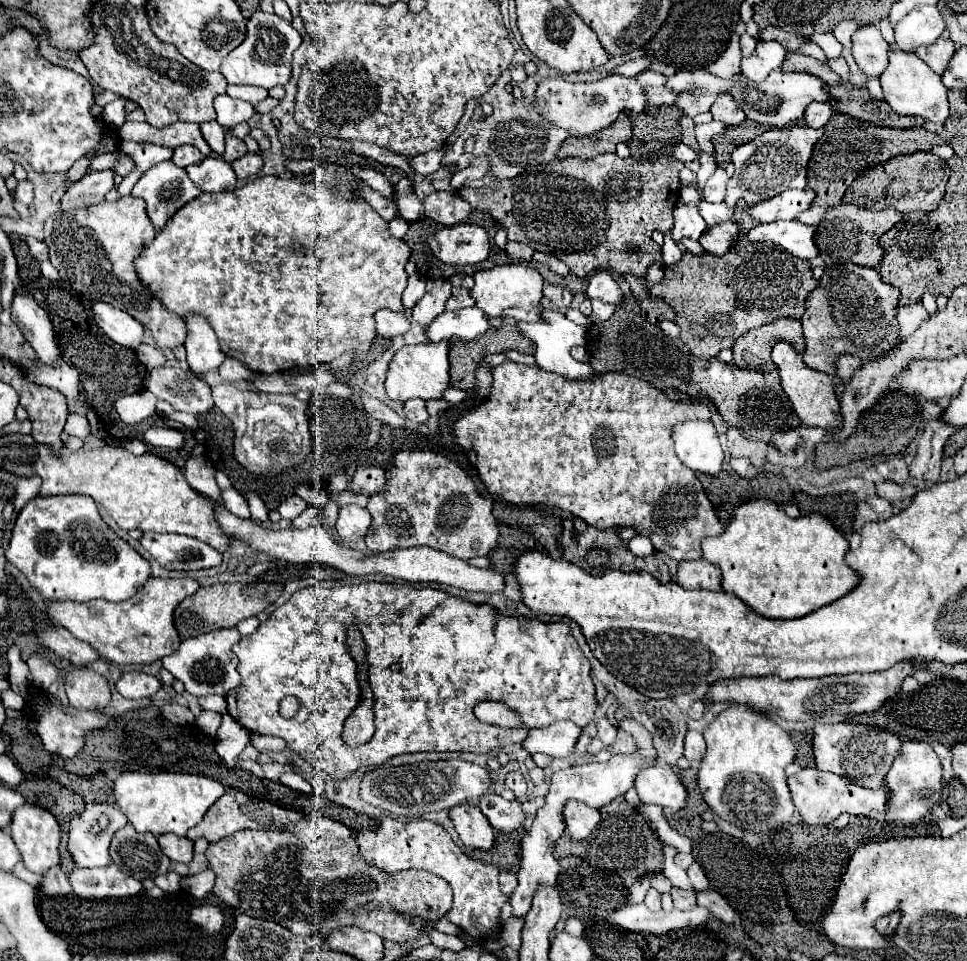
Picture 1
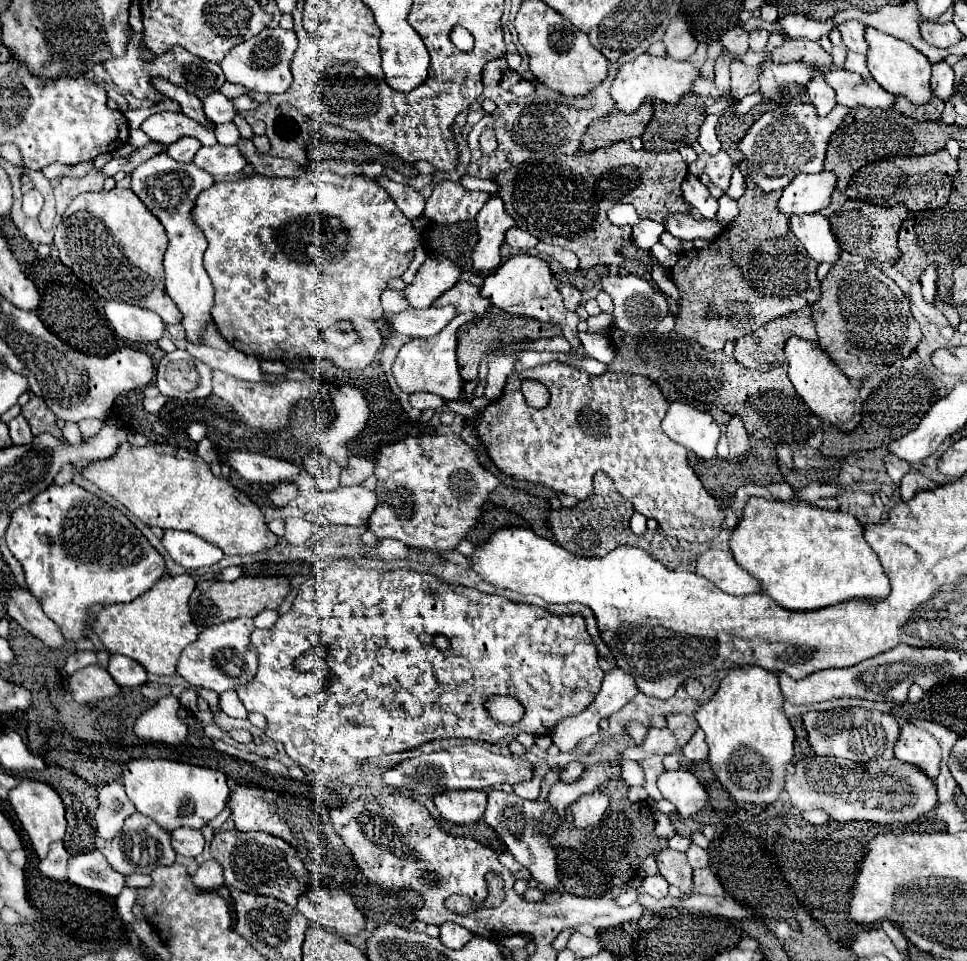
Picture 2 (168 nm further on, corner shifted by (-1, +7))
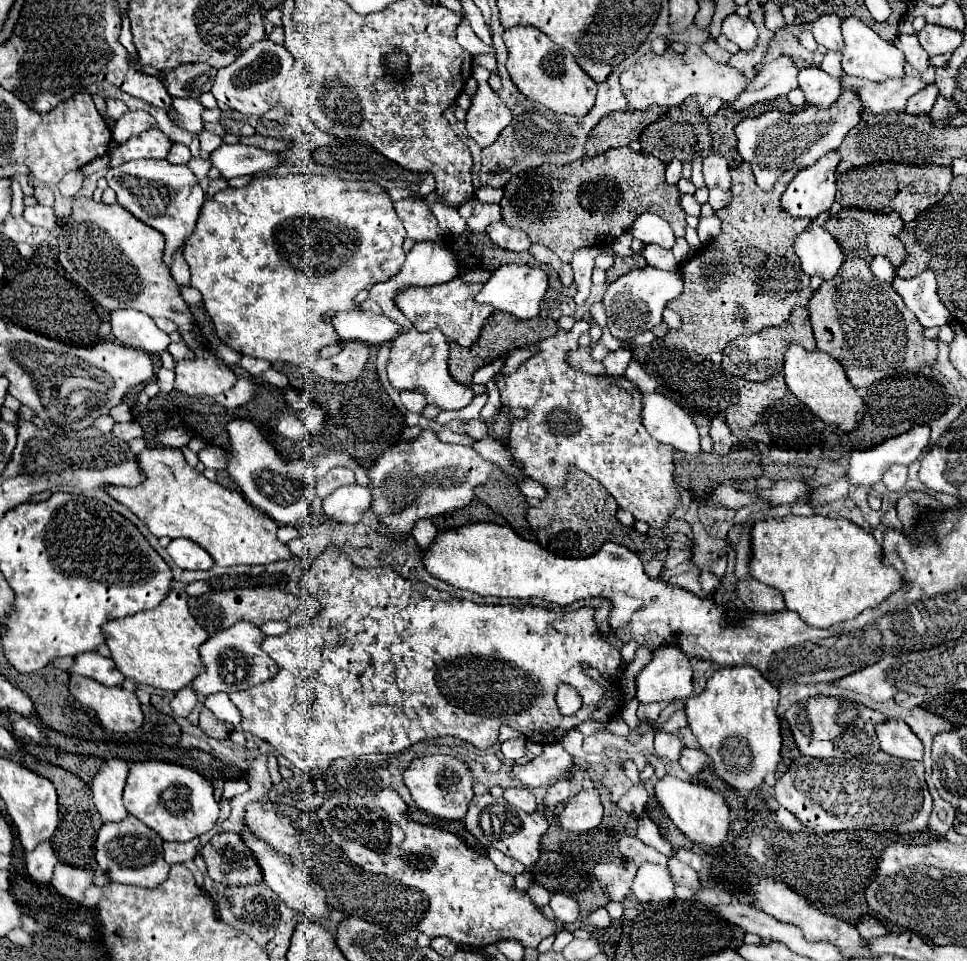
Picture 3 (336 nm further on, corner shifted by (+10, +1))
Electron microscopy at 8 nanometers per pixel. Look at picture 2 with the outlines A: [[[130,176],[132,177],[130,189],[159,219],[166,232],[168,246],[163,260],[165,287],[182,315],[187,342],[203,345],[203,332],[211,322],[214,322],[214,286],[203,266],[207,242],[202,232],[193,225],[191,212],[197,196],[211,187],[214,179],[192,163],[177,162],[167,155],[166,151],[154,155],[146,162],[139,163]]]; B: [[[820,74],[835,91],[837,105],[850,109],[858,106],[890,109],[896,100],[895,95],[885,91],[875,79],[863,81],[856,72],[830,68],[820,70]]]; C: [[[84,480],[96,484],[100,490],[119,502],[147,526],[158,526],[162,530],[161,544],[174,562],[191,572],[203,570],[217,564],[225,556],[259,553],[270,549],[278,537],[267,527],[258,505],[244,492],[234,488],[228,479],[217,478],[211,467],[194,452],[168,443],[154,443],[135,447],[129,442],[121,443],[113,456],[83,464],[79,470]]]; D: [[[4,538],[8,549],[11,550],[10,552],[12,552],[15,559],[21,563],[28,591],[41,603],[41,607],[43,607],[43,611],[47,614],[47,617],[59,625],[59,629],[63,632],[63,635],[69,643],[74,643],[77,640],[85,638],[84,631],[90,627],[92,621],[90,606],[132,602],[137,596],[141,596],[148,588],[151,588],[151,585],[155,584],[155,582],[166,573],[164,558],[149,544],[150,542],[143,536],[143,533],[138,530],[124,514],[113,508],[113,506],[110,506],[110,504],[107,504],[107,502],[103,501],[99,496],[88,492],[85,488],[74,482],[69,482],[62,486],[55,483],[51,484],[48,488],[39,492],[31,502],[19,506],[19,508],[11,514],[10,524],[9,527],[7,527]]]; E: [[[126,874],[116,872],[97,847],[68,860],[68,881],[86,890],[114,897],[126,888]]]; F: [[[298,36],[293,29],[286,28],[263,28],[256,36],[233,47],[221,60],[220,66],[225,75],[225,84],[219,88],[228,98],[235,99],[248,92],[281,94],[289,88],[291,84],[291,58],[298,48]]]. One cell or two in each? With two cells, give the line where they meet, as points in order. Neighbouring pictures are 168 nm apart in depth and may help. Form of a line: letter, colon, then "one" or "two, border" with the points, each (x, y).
A: one
B: one
C: two, border (163, 529), (172, 528), (191, 531), (207, 542), (217, 546), (225, 555)
D: one
E: one
F: two, border (226, 81), (240, 83), (250, 91)

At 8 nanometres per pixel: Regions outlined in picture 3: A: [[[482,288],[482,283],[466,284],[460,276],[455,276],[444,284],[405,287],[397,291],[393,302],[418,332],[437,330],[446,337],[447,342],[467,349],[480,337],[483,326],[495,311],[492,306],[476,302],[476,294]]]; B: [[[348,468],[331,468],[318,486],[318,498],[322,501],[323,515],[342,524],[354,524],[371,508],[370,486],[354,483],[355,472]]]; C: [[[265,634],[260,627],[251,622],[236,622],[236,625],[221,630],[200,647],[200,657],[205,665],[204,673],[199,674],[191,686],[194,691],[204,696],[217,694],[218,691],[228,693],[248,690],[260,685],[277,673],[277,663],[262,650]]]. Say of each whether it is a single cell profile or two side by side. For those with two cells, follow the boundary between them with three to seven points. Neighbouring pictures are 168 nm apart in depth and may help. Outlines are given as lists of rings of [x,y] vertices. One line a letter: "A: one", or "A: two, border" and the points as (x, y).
A: one
B: two, border (351, 484), (338, 487), (321, 500)
C: one

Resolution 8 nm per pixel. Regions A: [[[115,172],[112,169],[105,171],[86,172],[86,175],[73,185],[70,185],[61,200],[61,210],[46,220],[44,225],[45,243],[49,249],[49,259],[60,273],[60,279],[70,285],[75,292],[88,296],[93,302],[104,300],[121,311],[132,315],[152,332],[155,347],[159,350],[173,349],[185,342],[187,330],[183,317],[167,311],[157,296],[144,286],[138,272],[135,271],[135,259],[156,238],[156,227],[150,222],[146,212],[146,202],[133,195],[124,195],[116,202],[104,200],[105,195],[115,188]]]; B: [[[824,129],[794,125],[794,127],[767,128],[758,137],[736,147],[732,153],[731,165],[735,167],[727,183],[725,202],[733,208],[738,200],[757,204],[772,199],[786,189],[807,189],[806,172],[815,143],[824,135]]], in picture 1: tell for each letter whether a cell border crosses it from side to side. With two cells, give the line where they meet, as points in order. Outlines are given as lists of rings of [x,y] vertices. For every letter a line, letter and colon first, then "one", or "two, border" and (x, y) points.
A: two, border (105, 200), (89, 206), (61, 210)
B: one

